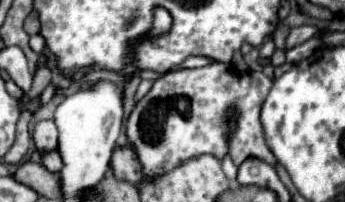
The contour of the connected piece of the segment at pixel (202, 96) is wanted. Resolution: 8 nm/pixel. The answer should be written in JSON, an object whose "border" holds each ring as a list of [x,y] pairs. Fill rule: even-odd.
{"border":[[[217,61],[202,68],[184,68],[182,72],[166,72],[164,86],[162,86],[162,78],[154,80],[154,86],[134,106],[126,122],[128,146],[134,150],[140,162],[144,182],[152,182],[164,176],[164,172],[170,172],[172,168],[178,168],[180,164],[184,164],[184,160],[190,160],[192,156],[202,156],[202,154],[212,154],[218,160],[222,160],[224,156],[230,156],[236,166],[256,156],[258,160],[264,160],[266,164],[276,166],[278,160],[266,146],[262,124],[260,124],[260,110],[270,88],[272,88],[272,78],[268,78],[264,72],[238,74],[238,72],[232,72],[228,64]],[[228,112],[234,112],[234,124],[228,124]]]}

